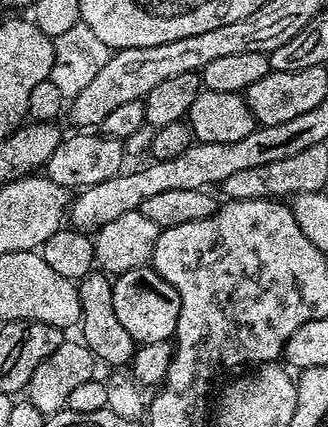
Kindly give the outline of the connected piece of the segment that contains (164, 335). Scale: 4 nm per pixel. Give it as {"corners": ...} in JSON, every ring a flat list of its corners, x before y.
{"corners":[[152,267,132,269,113,281,113,302,119,323,137,345,168,341,176,334,179,323,179,291]]}

